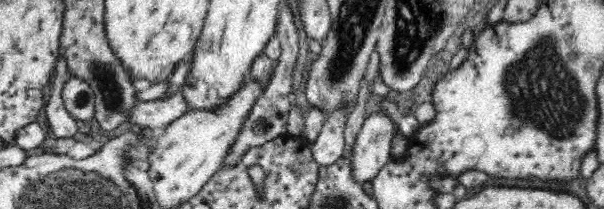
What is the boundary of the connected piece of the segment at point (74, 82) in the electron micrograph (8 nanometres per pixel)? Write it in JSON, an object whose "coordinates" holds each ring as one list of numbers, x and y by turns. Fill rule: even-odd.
{"coordinates":[[71,77,62,89,62,100,65,109,77,121,84,122,94,117,95,96,86,81]]}

